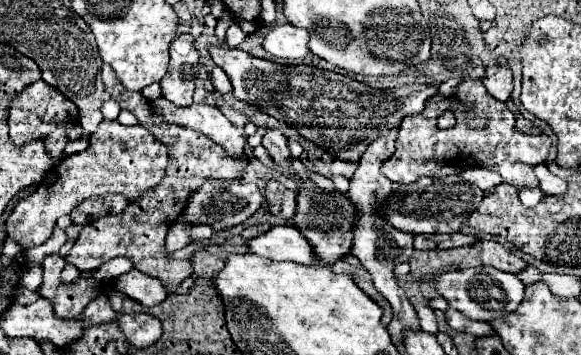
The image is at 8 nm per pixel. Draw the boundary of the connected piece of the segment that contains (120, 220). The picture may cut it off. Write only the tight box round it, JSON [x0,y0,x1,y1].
[66,65,240,291]

